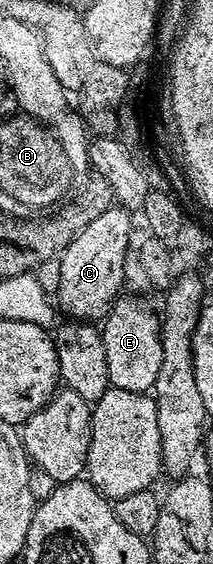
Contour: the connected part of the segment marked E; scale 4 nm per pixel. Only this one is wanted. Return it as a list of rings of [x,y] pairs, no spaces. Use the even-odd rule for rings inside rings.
[[[115,300],[111,310],[104,318],[104,324],[100,332],[104,343],[104,355],[108,359],[108,375],[111,386],[115,389],[132,391],[133,393],[149,394],[156,383],[156,375],[160,375],[160,363],[162,362],[162,344],[160,343],[160,321],[154,317],[142,305],[134,301]]]

